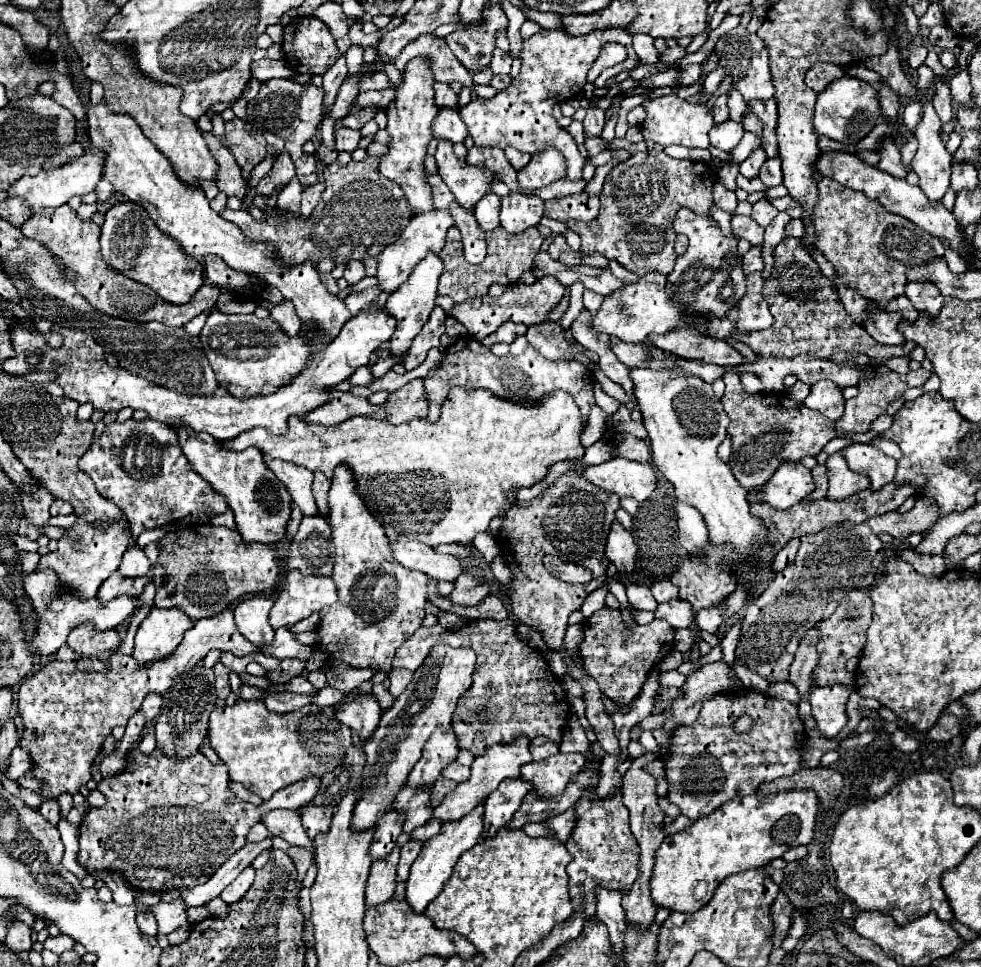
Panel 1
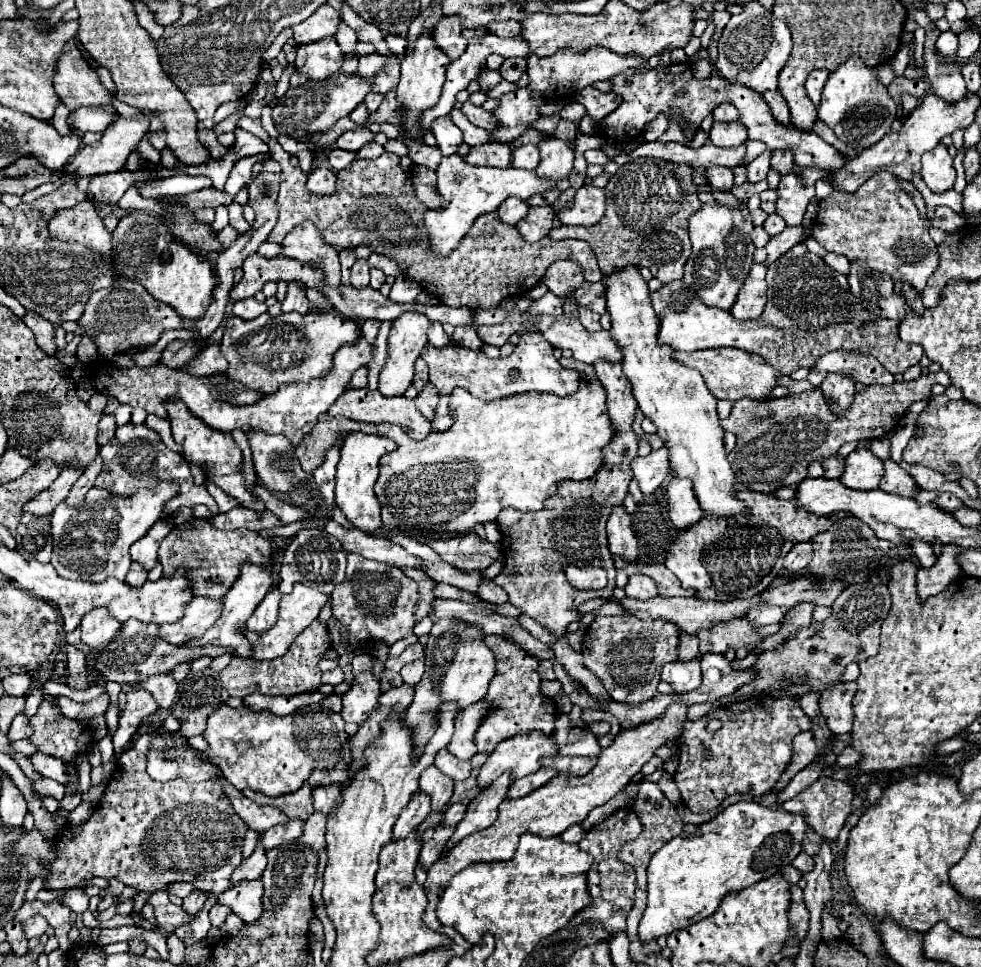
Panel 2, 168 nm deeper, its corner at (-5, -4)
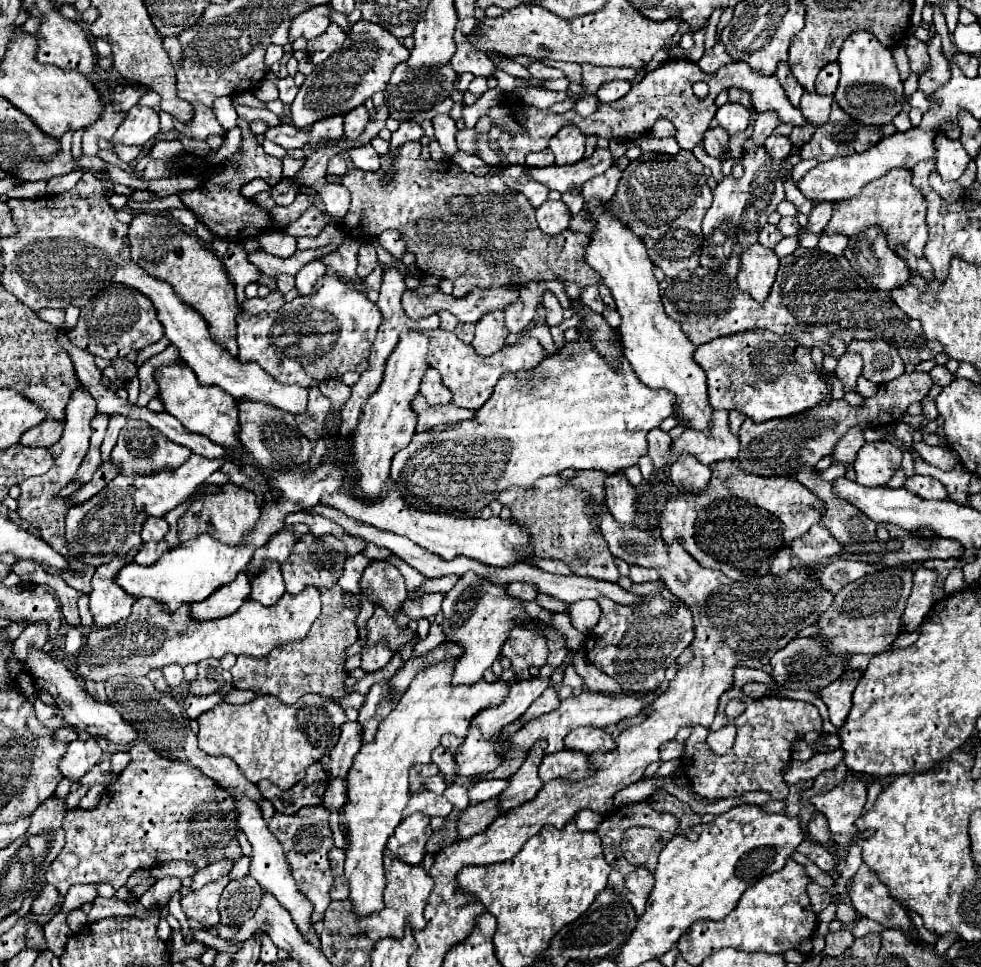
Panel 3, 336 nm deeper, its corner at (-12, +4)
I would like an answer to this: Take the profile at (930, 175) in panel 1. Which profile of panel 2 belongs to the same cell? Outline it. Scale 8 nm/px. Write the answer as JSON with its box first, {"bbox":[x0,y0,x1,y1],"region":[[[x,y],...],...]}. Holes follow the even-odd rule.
{"bbox":[921,144,955,194],"region":[[[937,144],[931,152],[923,154],[923,170],[921,176],[931,192],[941,194],[953,188],[955,182],[955,168],[953,158],[943,144]]]}

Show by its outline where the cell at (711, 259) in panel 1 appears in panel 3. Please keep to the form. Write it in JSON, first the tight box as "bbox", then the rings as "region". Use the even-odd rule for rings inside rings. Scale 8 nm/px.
{"bbox":[700,140,784,280],"region":[[[746,140],[742,146],[742,166],[744,176],[734,178],[726,176],[714,190],[712,206],[706,210],[702,220],[704,230],[704,246],[700,254],[700,266],[722,270],[722,274],[730,280],[736,280],[740,270],[740,254],[758,242],[758,234],[766,224],[766,218],[776,210],[776,206],[784,200],[784,186],[778,176],[780,162],[772,160],[764,146],[754,146],[752,140]]]}

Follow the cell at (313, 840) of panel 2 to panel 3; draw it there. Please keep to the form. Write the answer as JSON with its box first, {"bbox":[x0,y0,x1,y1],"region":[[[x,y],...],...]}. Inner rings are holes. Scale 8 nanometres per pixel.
{"bbox":[324,780,346,814],"region":[[[332,780],[326,788],[326,794],[324,794],[324,810],[328,810],[330,814],[336,814],[342,810],[342,806],[346,804],[346,786],[344,786],[344,780]]]}

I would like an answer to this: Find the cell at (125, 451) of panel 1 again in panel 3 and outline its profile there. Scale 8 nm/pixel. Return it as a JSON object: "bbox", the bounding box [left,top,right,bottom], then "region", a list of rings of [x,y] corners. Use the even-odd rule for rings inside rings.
{"bbox":[112,420,192,474],"region":[[[128,420],[112,450],[112,464],[120,468],[120,474],[152,474],[172,466],[182,466],[190,456],[192,456],[190,448],[168,440],[164,434],[160,434],[156,428],[148,426],[146,422]]]}

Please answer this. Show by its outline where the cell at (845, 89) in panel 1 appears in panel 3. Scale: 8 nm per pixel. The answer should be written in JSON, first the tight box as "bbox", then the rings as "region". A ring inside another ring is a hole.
{"bbox":[834,32,904,126],"region":[[[852,32],[840,50],[840,84],[834,92],[836,104],[856,122],[864,126],[890,124],[896,114],[902,112],[904,88],[892,60],[892,50],[882,46],[870,32]]]}

